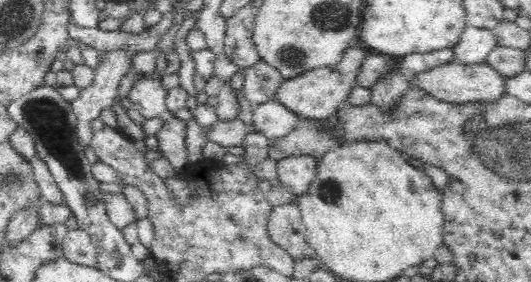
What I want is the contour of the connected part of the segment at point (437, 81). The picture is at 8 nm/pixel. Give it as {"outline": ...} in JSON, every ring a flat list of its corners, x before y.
{"outline":[[448,62,413,75,410,80,412,86,426,92,428,96,456,104,472,103,472,101,496,101,496,99,506,96,505,78,486,63,468,65,460,62]]}

